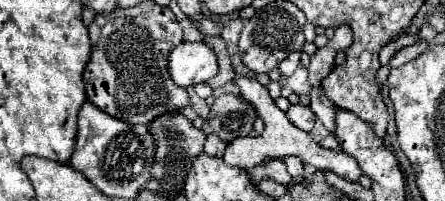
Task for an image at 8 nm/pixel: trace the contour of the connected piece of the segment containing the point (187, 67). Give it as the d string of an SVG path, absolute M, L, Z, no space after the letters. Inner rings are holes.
M182 42L170 52L170 76L182 88L208 82L216 74L218 58L206 42Z

